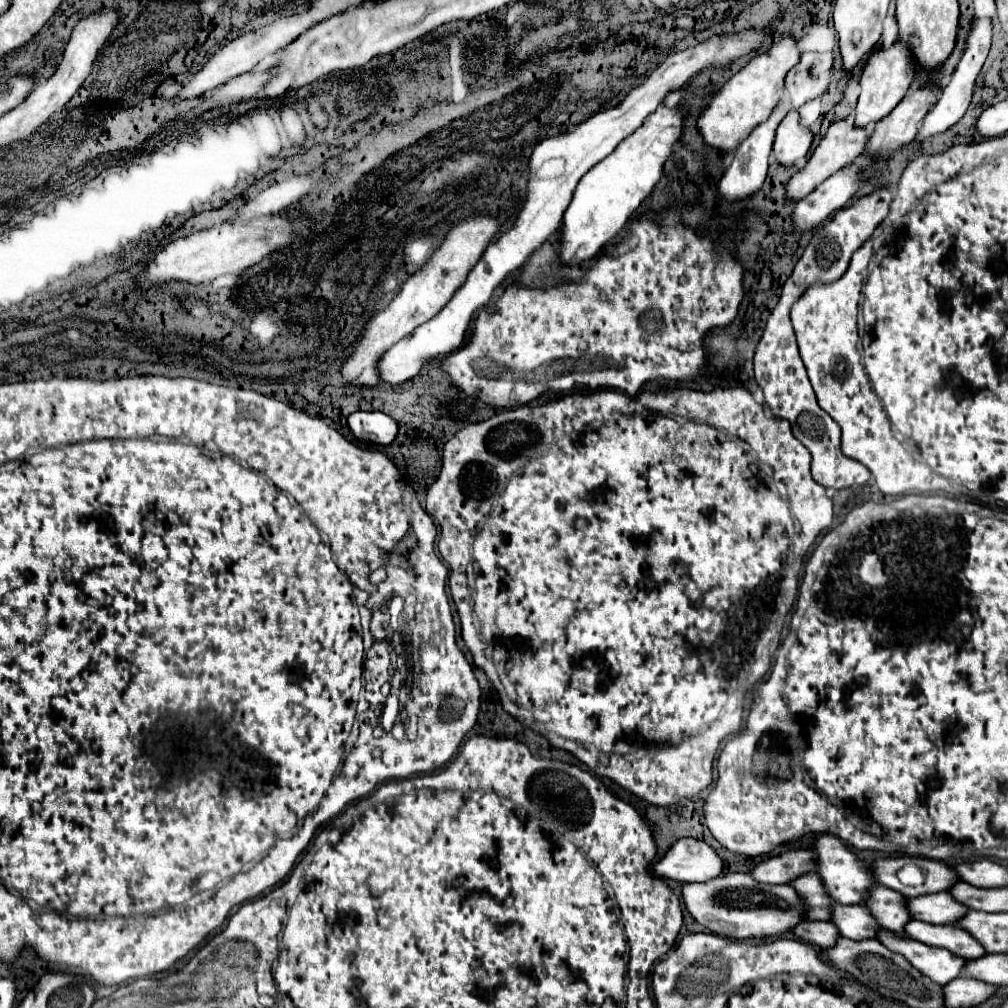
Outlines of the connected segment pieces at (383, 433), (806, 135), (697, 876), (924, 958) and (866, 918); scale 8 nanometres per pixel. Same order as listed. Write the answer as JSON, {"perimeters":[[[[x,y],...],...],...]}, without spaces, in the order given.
{"perimeters":[[[[353,412],[347,422],[353,436],[365,444],[387,446],[397,434],[397,422],[383,412]]],[[[789,112],[775,134],[775,144],[773,144],[773,156],[777,160],[777,164],[781,166],[795,166],[797,162],[801,162],[811,146],[811,132],[805,130],[799,124],[799,114],[797,112]]],[[[679,838],[661,860],[651,866],[651,872],[661,878],[679,882],[705,882],[719,876],[723,860],[703,840]]],[[[881,928],[877,932],[877,940],[887,946],[891,952],[901,954],[913,968],[917,968],[921,974],[931,978],[937,984],[947,984],[949,980],[961,976],[961,968],[965,964],[963,958],[953,956],[951,952],[943,948],[931,948],[923,942],[917,942],[913,938],[905,938],[901,934],[889,932]]],[[[833,904],[831,922],[837,926],[841,936],[847,936],[851,940],[875,938],[875,932],[879,928],[879,924],[869,916],[869,910],[865,910],[861,904]]]]}

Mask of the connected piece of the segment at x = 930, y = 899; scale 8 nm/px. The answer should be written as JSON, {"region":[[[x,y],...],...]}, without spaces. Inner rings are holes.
{"region":[[[949,892],[907,898],[905,906],[915,920],[929,924],[951,924],[953,920],[957,920],[957,916],[965,916],[967,912],[967,908],[961,908],[961,904],[955,904]]]}

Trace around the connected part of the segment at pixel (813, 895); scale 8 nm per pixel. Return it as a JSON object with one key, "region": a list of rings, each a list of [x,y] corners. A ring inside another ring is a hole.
{"region":[[[803,874],[803,876],[797,876],[795,880],[791,880],[789,886],[795,888],[799,898],[803,900],[803,906],[805,906],[803,916],[807,920],[829,920],[829,904],[833,904],[833,902],[827,896],[827,892],[823,890],[819,876]]]}

